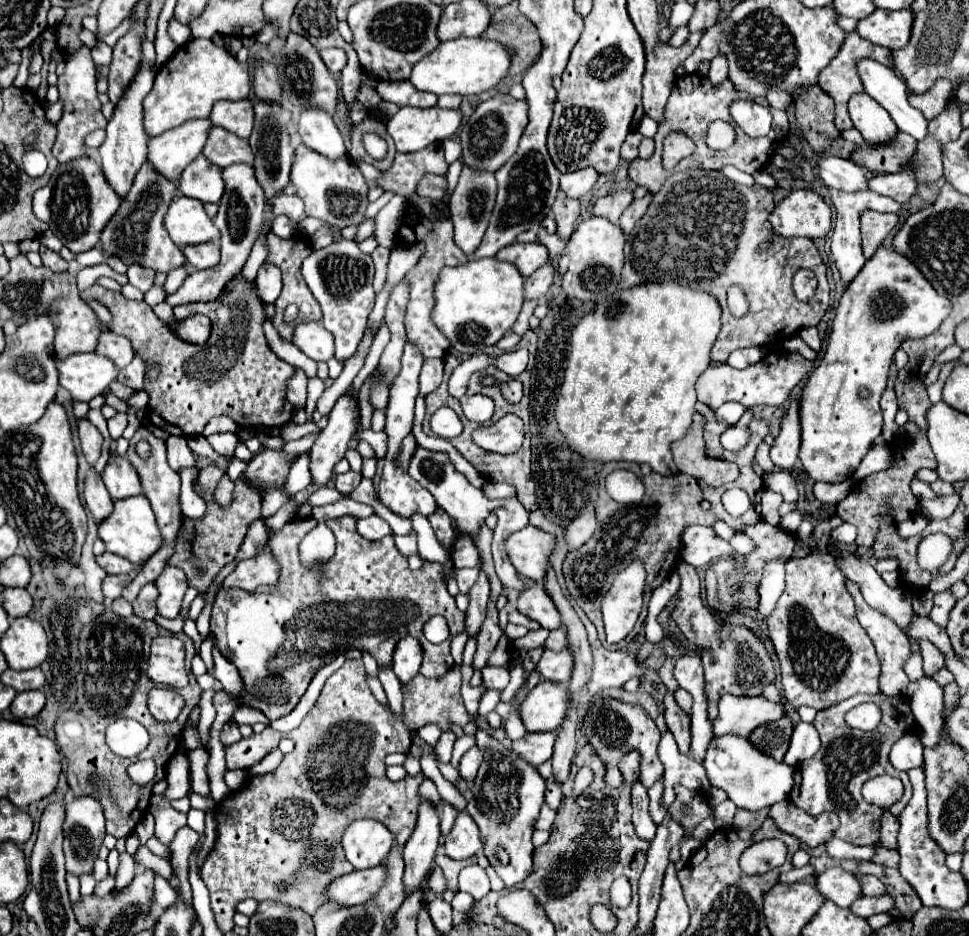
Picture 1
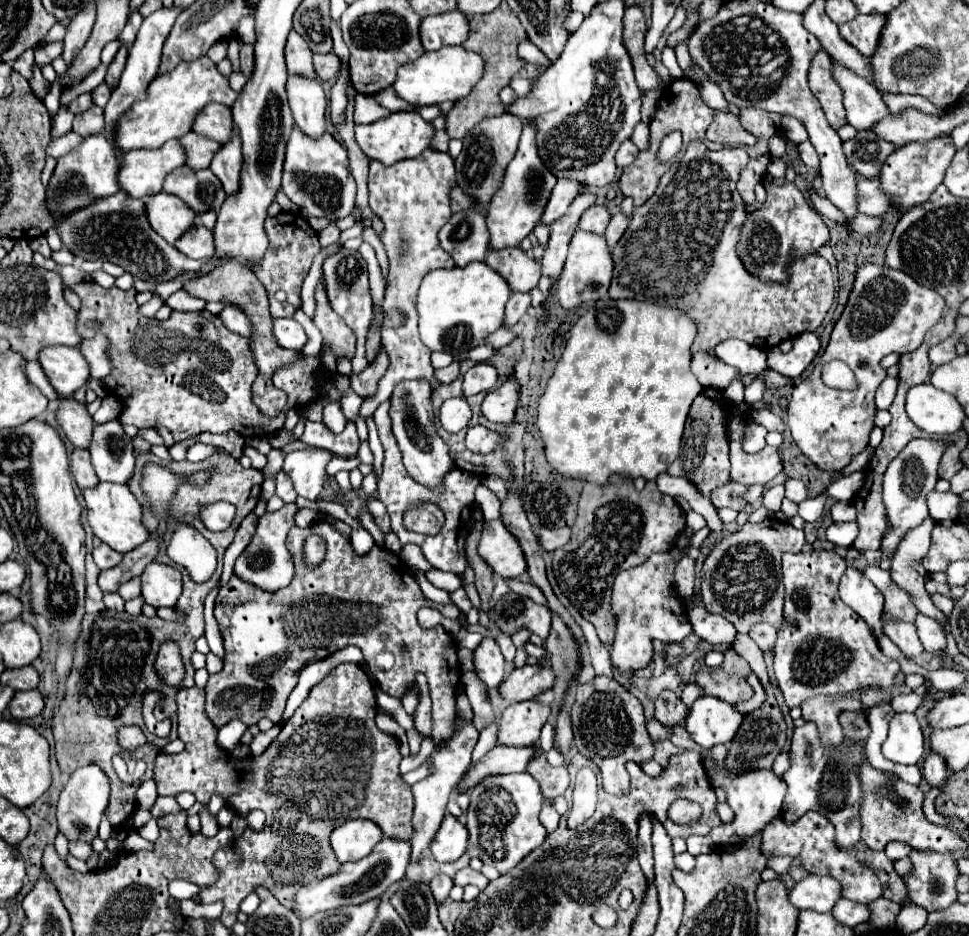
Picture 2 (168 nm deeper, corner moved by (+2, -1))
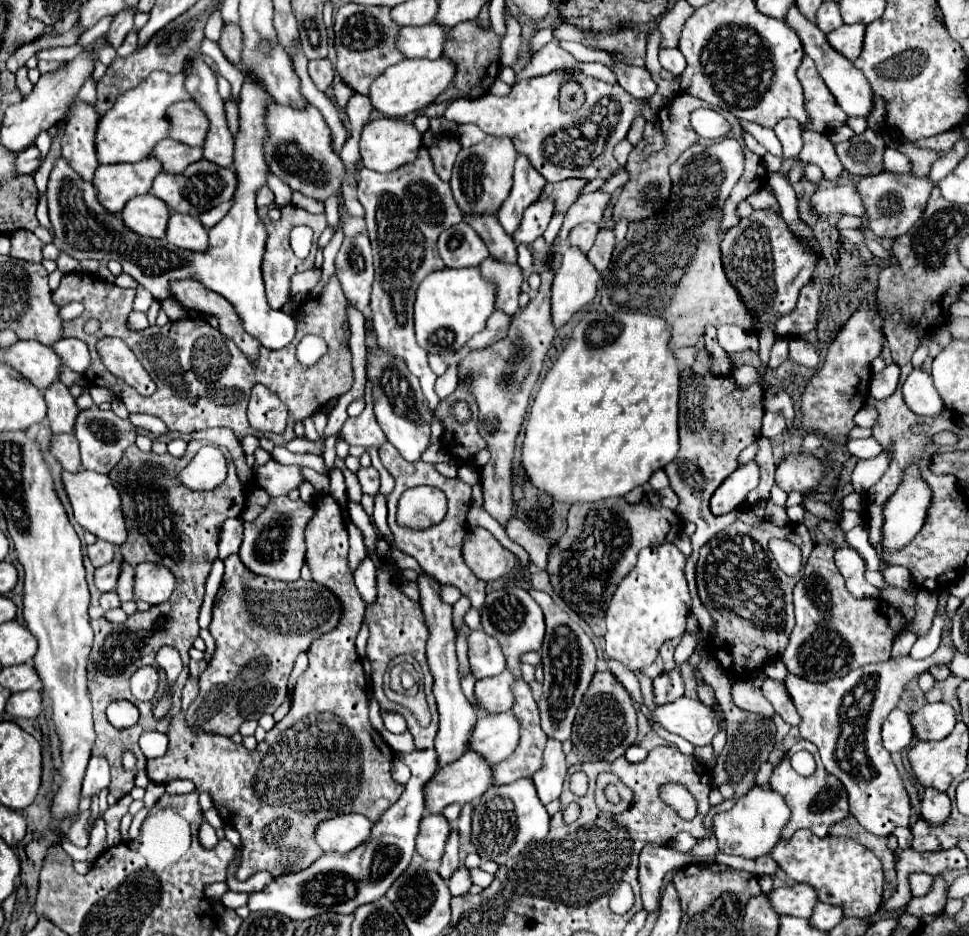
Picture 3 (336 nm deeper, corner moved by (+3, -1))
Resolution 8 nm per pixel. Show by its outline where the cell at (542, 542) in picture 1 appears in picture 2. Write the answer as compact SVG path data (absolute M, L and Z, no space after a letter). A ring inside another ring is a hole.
M499 519L483 523L483 535L477 553L493 569L493 573L503 579L515 579L527 569L517 539Z

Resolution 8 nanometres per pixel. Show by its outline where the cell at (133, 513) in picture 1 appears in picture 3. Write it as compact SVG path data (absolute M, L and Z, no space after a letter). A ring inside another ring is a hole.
M82 469L78 473L64 471L62 479L64 479L66 493L68 493L68 499L72 503L74 519L78 521L78 525L82 525L86 531L94 533L98 539L122 545L128 539L128 531L126 531L126 523L124 523L120 493L112 485L110 477L108 475L100 475L100 473L88 473L88 471Z

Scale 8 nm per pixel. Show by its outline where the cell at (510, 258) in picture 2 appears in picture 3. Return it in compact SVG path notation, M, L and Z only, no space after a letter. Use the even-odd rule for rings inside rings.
M494 257L482 261L480 271L484 273L484 277L488 277L488 281L496 283L498 287L496 307L506 311L508 315L514 315L518 311L518 297L522 291L520 287L526 281L524 271L516 263L504 263Z

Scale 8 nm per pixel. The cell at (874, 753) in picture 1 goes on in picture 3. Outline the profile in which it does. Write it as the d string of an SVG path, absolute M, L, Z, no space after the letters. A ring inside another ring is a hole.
M800 739L796 745L792 745L792 747L786 751L784 759L776 765L776 769L774 769L772 777L770 777L770 787L776 789L776 791L784 797L786 805L788 805L790 811L792 811L788 823L786 823L784 829L782 829L782 837L784 837L784 839L792 837L794 831L798 831L798 829L810 829L810 831L816 833L818 837L826 837L826 835L828 835L828 829L830 829L834 823L842 821L842 819L848 815L848 793L846 793L844 785L842 785L832 773L826 773L826 771L824 771L822 761L818 759L818 749L816 749L810 741L806 741L806 739ZM800 749L806 749L806 751L810 751L810 753L816 757L816 763L818 763L818 765L816 765L816 773L810 775L810 777L802 777L802 775L798 775L798 773L790 767L790 753L796 753L796 751L800 751Z

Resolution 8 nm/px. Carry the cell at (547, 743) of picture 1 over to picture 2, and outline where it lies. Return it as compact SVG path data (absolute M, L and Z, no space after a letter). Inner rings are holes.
M493 747L485 757L481 757L475 765L471 765L465 777L457 785L457 793L465 793L479 785L485 777L521 773L525 771L527 761L533 757L533 747Z

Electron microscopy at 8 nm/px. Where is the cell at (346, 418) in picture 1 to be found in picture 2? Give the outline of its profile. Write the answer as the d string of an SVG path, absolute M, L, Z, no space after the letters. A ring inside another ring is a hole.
M311 449L311 451L295 451L285 457L283 471L291 477L293 489L297 495L307 499L317 499L325 481L325 465L329 463L331 453L327 449Z

